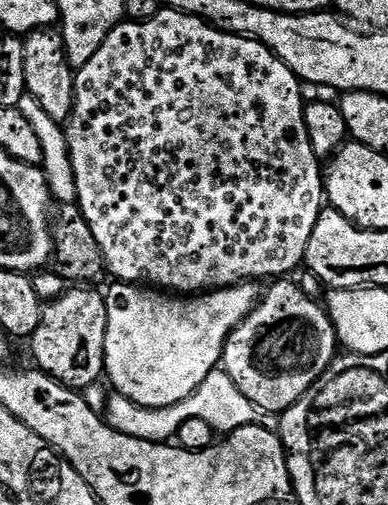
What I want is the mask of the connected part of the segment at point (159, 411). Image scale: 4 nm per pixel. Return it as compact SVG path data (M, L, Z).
M221 366L213 368L208 374L208 378L204 378L204 382L200 382L200 386L191 396L167 408L140 406L127 398L123 392L115 391L111 391L107 395L104 405L104 419L116 431L120 434L128 434L128 438L140 438L144 442L153 444L173 441L178 435L180 426L184 426L184 422L188 422L188 418L200 418L204 422L208 422L208 426L212 426L215 433L218 434L229 434L253 424L269 432L278 432L280 428L279 417L273 412L265 412L262 408L258 408L256 402L252 402L252 398L244 398L240 386L236 386L236 382L232 382L226 369Z

